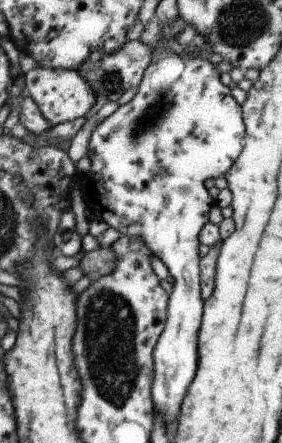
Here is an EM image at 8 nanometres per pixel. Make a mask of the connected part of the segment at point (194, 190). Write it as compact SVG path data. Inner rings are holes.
M181 18L175 20L175 24L169 24L169 26L163 25L161 28L161 36L159 36L159 42L150 46L151 48L151 62L149 66L145 68L145 72L137 85L137 92L124 105L119 105L117 109L109 116L105 117L101 122L97 123L94 130L91 132L88 138L88 150L86 155L90 160L89 171L80 178L80 193L87 209L91 210L97 219L105 222L109 228L118 230L121 235L134 236L139 238L141 242L147 247L149 252L152 252L153 256L157 256L159 260L167 268L169 276L173 278L172 290L168 295L166 318L163 325L163 330L155 343L153 349L153 382L151 382L150 398L153 409L165 422L165 427L169 426L180 413L180 406L185 396L185 392L191 380L195 370L197 370L197 334L199 334L199 325L201 324L202 315L202 298L199 290L199 259L197 255L197 248L199 246L199 232L201 228L207 224L208 212L211 205L214 204L214 200L209 196L205 189L205 180L211 180L218 175L224 175L233 161L239 156L241 152L242 140L244 132L243 116L240 105L231 97L229 88L227 85L223 85L219 80L219 72L215 69L215 65L210 64L203 58L203 56L177 56L178 54L169 50L165 46L167 40L173 40L183 30L184 22Z

